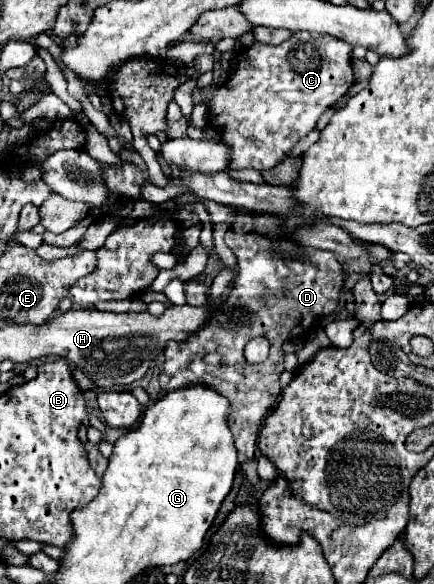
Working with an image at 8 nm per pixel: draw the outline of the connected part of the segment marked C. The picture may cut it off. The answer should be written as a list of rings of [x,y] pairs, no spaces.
[[[308,31],[292,33],[292,37],[280,45],[264,45],[254,41],[248,49],[240,51],[236,57],[236,71],[230,75],[230,81],[216,87],[210,83],[204,89],[192,91],[192,101],[204,103],[210,113],[210,123],[220,129],[222,143],[230,147],[230,165],[228,169],[256,169],[268,171],[280,163],[290,149],[306,137],[318,123],[320,115],[328,111],[354,83],[352,73],[352,47],[346,41],[340,41],[332,35],[316,35]]]

